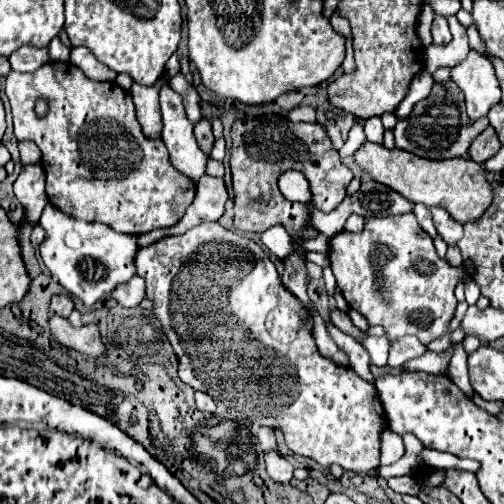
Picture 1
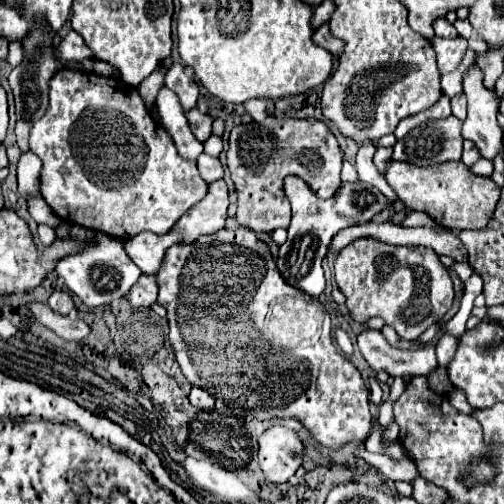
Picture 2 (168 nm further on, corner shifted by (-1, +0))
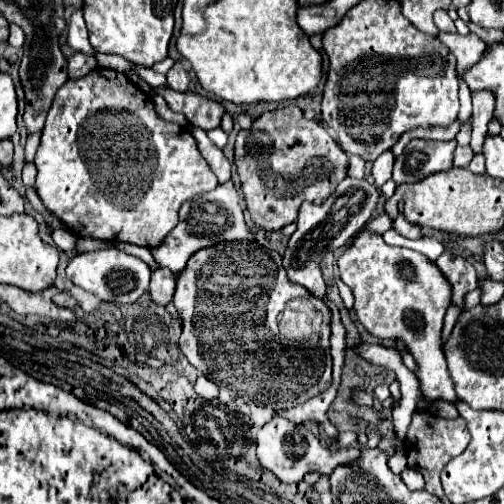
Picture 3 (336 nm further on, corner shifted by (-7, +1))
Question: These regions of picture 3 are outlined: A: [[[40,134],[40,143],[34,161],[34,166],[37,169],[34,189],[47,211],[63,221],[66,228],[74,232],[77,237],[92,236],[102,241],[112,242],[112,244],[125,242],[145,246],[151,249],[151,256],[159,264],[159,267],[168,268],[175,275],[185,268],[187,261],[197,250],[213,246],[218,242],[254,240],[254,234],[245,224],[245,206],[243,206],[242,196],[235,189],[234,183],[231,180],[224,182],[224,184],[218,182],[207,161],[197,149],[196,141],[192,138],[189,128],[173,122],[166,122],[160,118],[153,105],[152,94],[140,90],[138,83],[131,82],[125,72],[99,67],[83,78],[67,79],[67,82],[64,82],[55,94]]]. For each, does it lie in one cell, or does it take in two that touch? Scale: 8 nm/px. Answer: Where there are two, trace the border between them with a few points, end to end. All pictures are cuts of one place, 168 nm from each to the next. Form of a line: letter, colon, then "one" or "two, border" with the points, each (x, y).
A: two, border (219, 184), (211, 191), (185, 201), (178, 210), (177, 223), (159, 245), (149, 248)

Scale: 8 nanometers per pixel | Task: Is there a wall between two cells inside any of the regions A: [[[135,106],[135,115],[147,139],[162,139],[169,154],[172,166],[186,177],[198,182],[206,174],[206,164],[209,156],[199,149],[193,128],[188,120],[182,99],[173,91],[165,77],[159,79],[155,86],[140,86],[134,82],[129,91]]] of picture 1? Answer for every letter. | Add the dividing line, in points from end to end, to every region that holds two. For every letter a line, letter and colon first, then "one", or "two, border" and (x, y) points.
A: two, border (166, 81), (158, 90), (158, 106), (162, 122), (161, 137)

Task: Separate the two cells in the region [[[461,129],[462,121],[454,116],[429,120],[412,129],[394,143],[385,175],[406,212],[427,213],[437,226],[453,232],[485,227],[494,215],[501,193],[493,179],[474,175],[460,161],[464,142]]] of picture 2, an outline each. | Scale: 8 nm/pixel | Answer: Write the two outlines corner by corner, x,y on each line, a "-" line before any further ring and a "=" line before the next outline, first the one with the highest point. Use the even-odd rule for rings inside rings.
450,116
443,120
429,120
412,129
407,136
393,145
391,161
409,163
412,166
428,167
437,164
460,161
464,139
461,136
462,121
=
389,161
385,179
397,194
406,212
421,211
444,229
453,232
481,229
493,217
501,188
490,177
474,175
462,161
418,167
409,163

